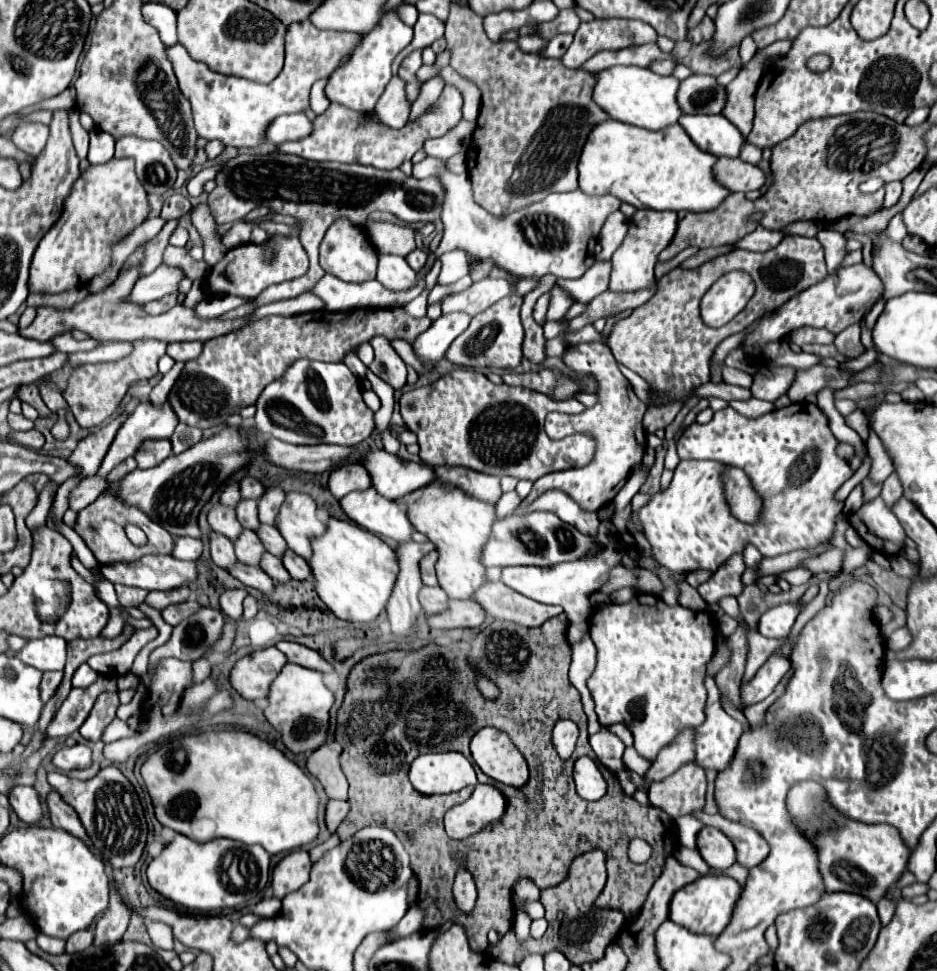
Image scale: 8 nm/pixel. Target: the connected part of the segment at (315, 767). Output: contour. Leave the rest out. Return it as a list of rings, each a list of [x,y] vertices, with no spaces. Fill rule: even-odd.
[[[324,742],[324,746],[320,746],[320,750],[316,750],[308,756],[306,768],[324,786],[324,792],[328,798],[346,800],[348,782],[338,764],[338,756],[340,756],[340,746],[336,746],[336,744],[332,746],[330,742]]]

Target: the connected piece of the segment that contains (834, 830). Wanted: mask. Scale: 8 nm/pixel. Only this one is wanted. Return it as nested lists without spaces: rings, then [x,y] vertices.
[[[796,782],[788,792],[786,808],[792,822],[816,846],[820,874],[828,892],[854,892],[878,902],[906,870],[910,854],[898,830],[888,824],[864,824],[844,818],[828,802],[826,790],[818,782]]]

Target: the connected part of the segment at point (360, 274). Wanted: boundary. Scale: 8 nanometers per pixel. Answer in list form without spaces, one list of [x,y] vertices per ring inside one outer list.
[[[338,218],[336,222],[332,222],[332,226],[326,230],[324,240],[320,244],[320,266],[344,280],[344,282],[352,282],[352,284],[360,284],[366,280],[374,280],[376,278],[376,248],[366,232],[366,228],[362,226],[352,226],[352,222],[348,222],[348,218]]]

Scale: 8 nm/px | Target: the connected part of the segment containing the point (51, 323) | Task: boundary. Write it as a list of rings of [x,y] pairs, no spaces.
[[[136,268],[122,272],[114,284],[110,284],[106,290],[98,292],[98,294],[90,294],[86,300],[82,300],[80,304],[76,304],[74,308],[68,310],[54,310],[54,308],[38,308],[38,316],[34,318],[34,322],[24,328],[24,338],[36,338],[38,342],[48,342],[58,334],[64,332],[72,332],[72,330],[82,330],[88,336],[92,336],[94,340],[164,340],[164,342],[186,342],[186,340],[200,340],[206,342],[210,338],[228,334],[228,332],[236,332],[242,326],[248,324],[248,316],[238,318],[238,320],[202,320],[194,314],[192,308],[184,308],[182,304],[174,306],[172,310],[168,310],[166,314],[160,316],[150,316],[146,314],[146,310],[142,306],[132,306],[132,302],[126,302],[124,298],[132,292],[134,282],[140,278],[140,272]]]

